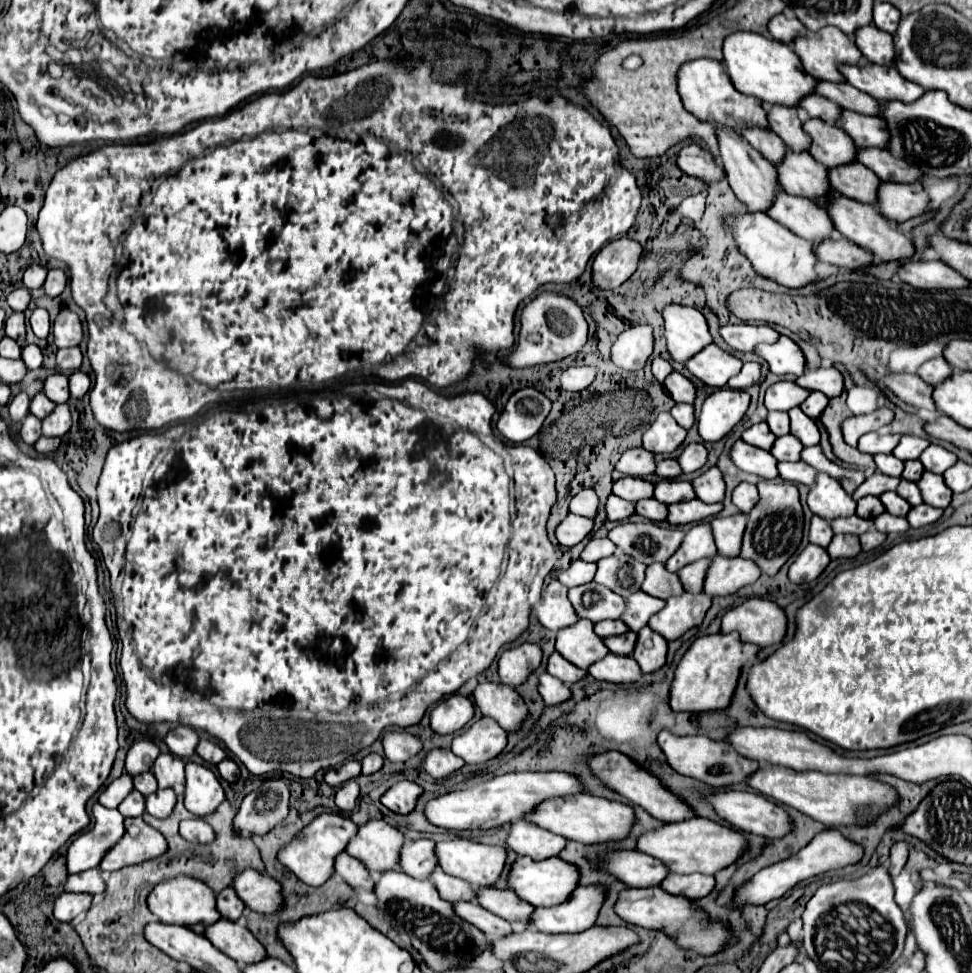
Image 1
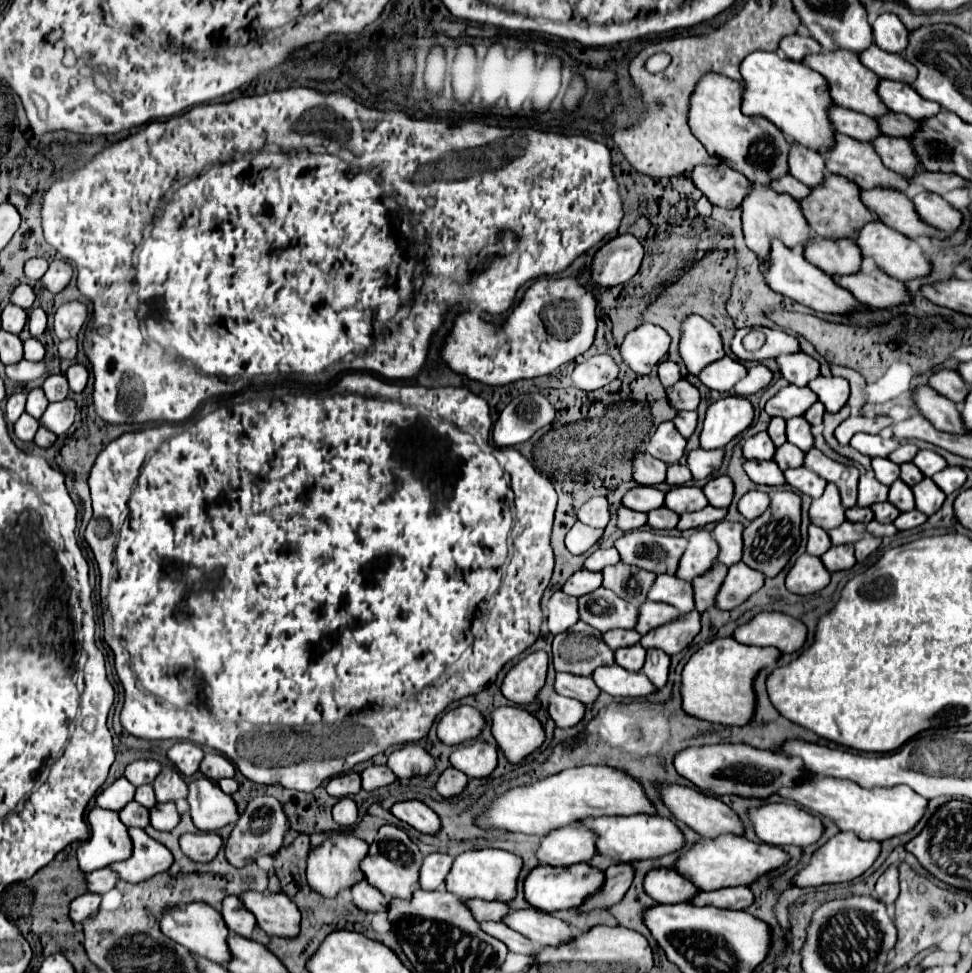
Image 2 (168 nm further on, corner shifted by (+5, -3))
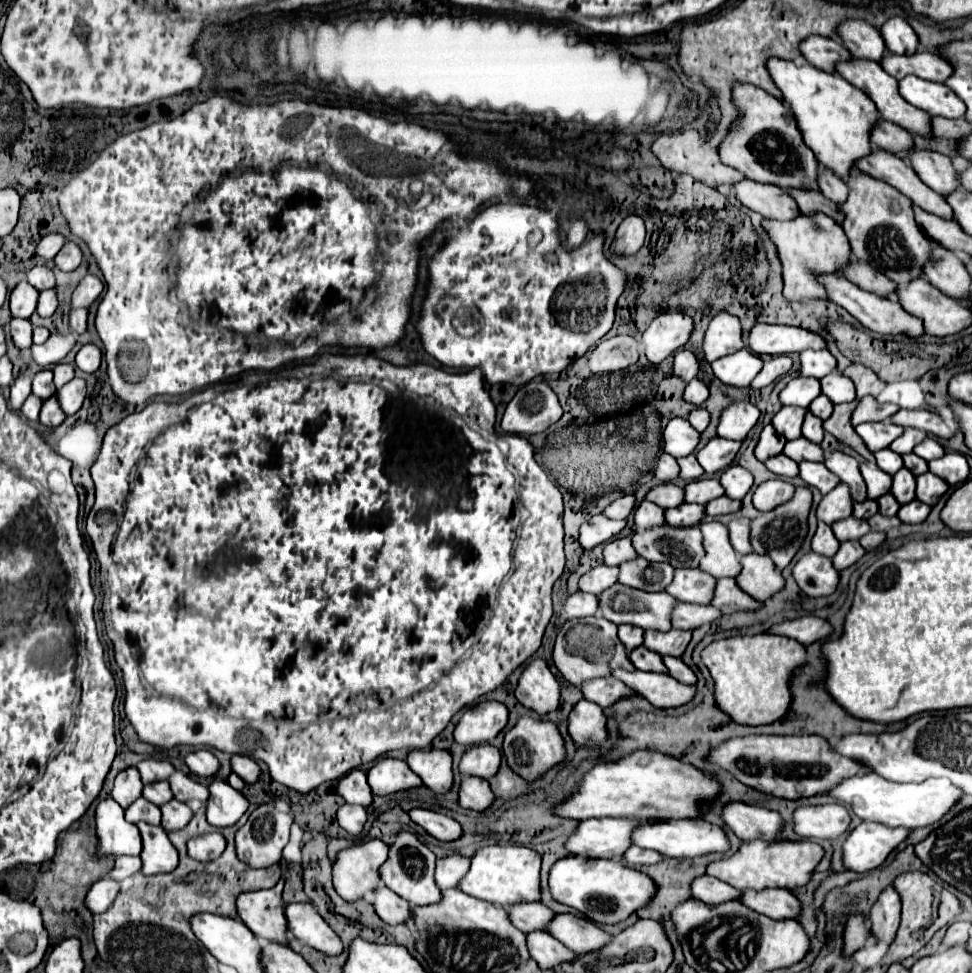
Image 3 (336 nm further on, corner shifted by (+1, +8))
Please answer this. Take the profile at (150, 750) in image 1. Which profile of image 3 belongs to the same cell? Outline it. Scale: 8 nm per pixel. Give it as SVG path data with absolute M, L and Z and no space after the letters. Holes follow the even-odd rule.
M144 759L136 765L136 769L140 771L140 777L144 783L164 781L174 771L174 767L168 761L156 761L156 759Z

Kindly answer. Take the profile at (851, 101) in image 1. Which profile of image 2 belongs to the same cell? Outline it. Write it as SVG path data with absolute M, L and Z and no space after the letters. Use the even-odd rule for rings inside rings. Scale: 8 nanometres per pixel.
M896 112L878 118L878 124L886 136L896 136L896 138L912 138L920 130L918 120L912 120L906 114L896 114Z

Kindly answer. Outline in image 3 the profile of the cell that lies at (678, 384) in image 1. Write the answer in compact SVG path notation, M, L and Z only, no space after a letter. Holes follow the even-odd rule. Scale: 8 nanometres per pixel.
M692 379L686 383L684 389L684 401L692 405L702 405L708 399L708 387L700 379Z

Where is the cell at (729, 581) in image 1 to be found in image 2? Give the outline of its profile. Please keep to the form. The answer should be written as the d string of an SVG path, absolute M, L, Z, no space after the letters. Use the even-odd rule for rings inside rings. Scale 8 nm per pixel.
M738 562L728 568L726 580L718 592L716 606L722 610L734 610L736 606L744 604L754 592L758 592L764 586L764 574L746 566L744 562Z

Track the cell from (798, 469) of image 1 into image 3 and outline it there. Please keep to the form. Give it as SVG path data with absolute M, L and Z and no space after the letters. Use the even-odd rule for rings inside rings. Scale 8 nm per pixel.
M802 461L798 463L800 467L800 479L810 485L816 487L820 493L828 493L834 489L834 485L840 481L834 473L830 473L826 469L824 463L812 463L812 461Z

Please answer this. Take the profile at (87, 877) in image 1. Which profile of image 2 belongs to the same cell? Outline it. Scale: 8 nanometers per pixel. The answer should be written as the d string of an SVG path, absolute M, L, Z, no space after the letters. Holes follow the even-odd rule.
M102 868L98 872L90 872L86 874L88 880L88 890L96 892L96 894L106 894L108 890L112 890L118 882L118 874L112 868Z

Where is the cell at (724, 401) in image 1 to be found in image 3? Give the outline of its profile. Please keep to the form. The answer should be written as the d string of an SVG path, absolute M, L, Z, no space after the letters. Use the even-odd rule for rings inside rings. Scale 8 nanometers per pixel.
M732 401L726 409L722 409L716 435L724 439L736 439L742 441L748 431L756 425L760 417L760 411L750 401Z

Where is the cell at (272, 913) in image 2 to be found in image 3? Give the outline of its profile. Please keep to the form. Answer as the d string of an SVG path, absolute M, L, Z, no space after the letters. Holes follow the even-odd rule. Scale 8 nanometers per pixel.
M286 903L284 915L288 921L288 931L304 945L326 955L338 955L342 951L342 941L318 915L312 903Z

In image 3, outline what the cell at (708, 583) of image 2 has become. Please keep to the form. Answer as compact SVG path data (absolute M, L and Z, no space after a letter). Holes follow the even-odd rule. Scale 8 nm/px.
M718 579L714 589L714 599L710 601L712 607L718 607L722 613L734 613L740 609L758 609L762 603L754 601L750 595L746 595L734 579Z

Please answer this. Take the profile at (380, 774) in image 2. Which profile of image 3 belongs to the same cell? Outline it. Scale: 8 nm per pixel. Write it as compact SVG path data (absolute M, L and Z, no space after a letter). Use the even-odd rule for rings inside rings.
M384 757L376 761L376 765L368 771L368 783L372 787L372 793L390 795L402 789L420 787L422 779L414 775L404 761Z

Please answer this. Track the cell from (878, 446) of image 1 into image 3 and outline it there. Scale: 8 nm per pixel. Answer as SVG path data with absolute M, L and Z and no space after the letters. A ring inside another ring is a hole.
M862 423L856 427L856 433L862 437L866 447L874 453L880 449L886 449L898 435L902 435L902 427L892 425L892 423Z

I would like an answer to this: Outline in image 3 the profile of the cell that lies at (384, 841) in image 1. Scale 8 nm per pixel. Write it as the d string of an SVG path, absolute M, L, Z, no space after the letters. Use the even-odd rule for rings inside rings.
M400 829L394 843L390 845L390 855L380 867L380 879L386 887L406 899L410 905L430 905L440 901L440 889L434 883L434 861L436 855L410 831Z

